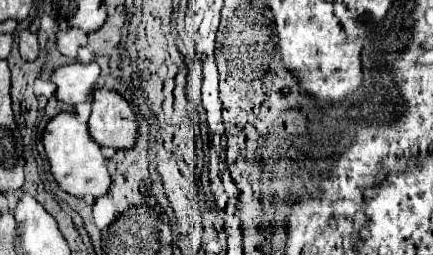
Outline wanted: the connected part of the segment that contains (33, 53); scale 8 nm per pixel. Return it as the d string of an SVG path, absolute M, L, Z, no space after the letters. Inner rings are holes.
M20 31L18 35L18 51L24 61L34 61L38 57L38 41L30 31Z

